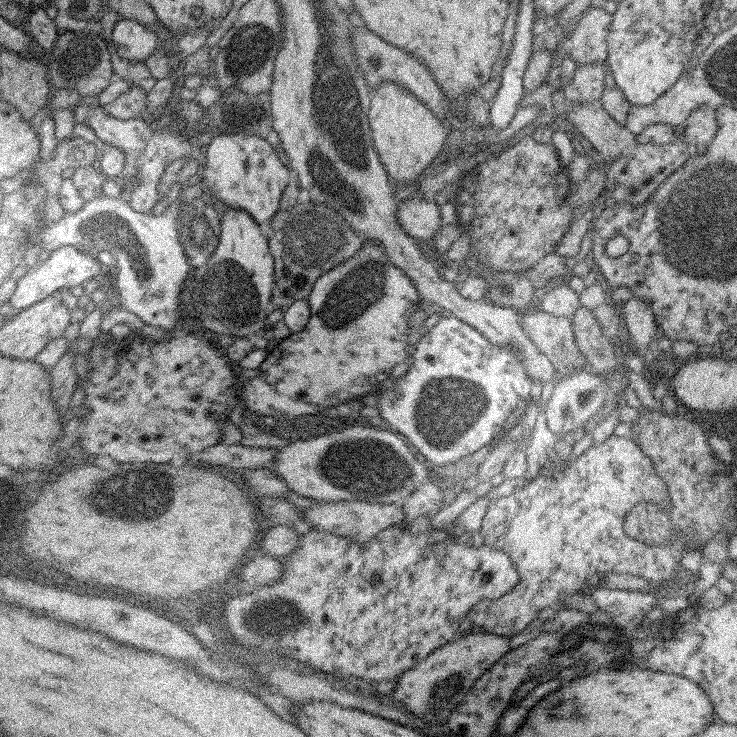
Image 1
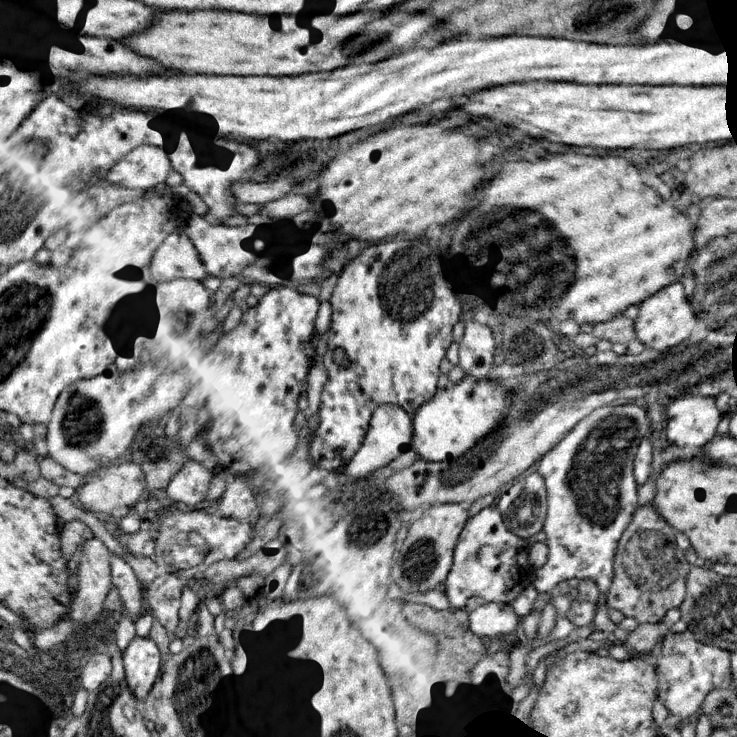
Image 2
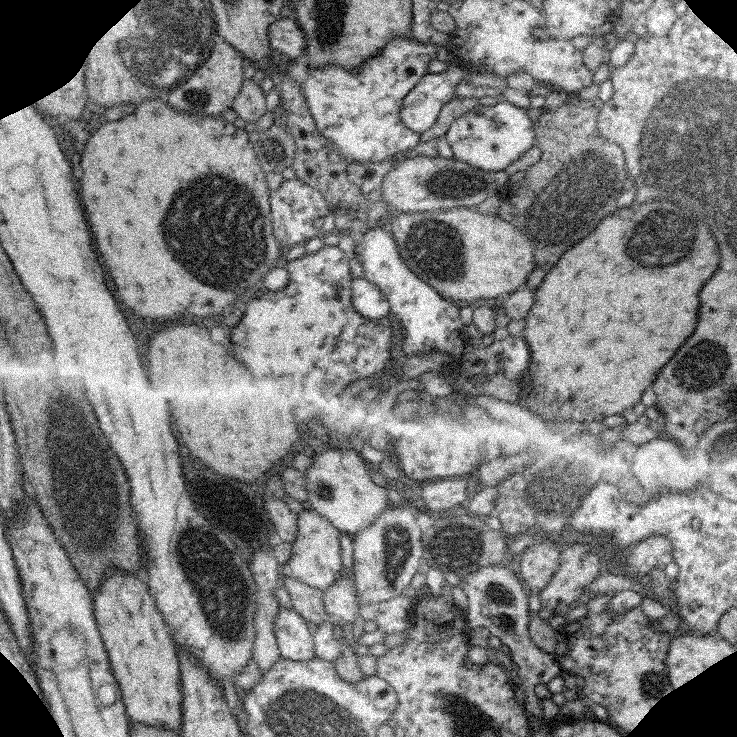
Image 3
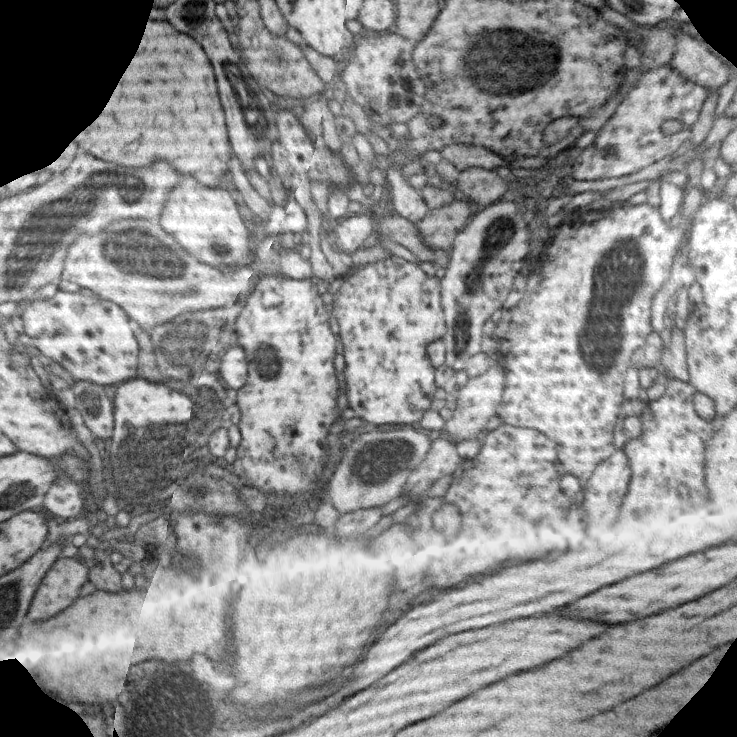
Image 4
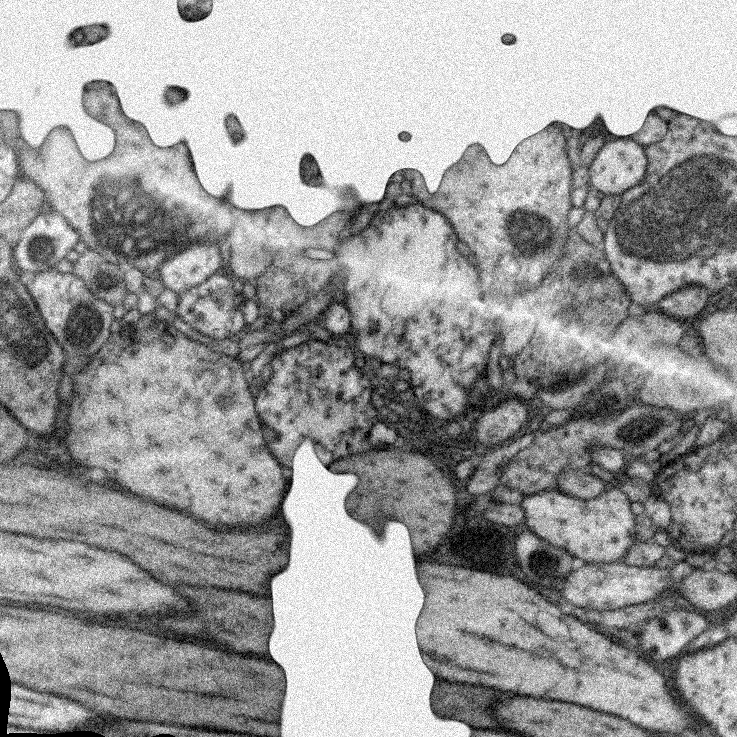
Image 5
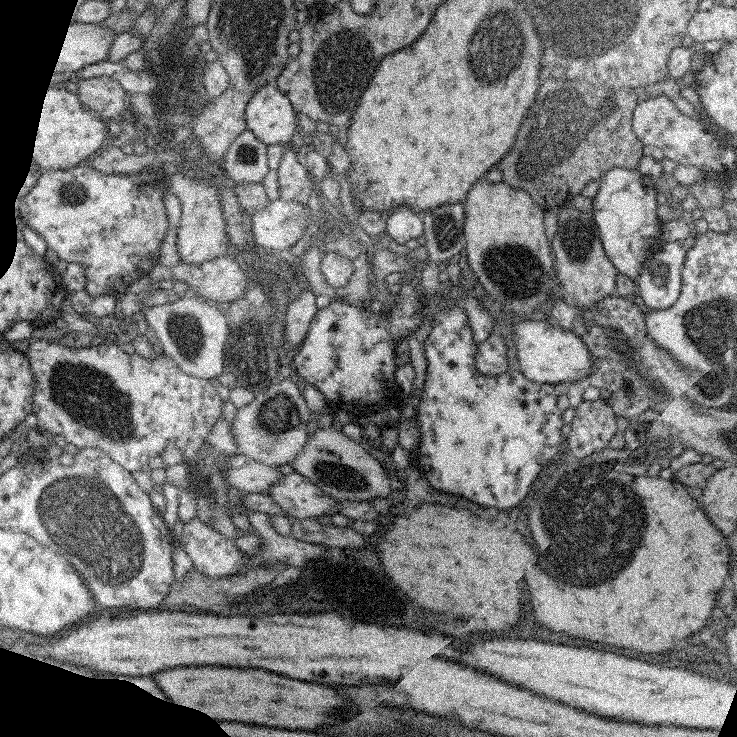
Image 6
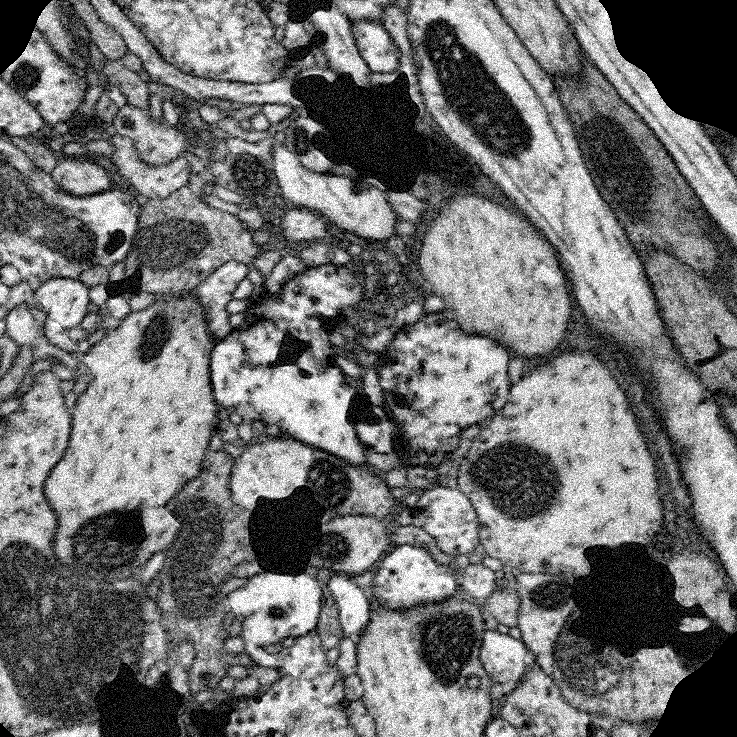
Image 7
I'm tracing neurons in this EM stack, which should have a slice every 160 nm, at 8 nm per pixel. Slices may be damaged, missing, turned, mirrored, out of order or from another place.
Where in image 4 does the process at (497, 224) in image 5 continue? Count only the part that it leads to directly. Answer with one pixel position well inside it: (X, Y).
(132, 91)

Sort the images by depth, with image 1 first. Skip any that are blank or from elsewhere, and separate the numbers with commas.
1, 4, 2, 6, 3, 7, 5

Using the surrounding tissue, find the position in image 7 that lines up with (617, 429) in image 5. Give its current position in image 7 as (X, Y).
(239, 135)

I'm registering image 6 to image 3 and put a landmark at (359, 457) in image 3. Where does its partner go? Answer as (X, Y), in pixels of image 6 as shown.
(342, 433)

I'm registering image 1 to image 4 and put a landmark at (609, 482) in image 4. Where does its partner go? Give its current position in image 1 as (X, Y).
(480, 652)

